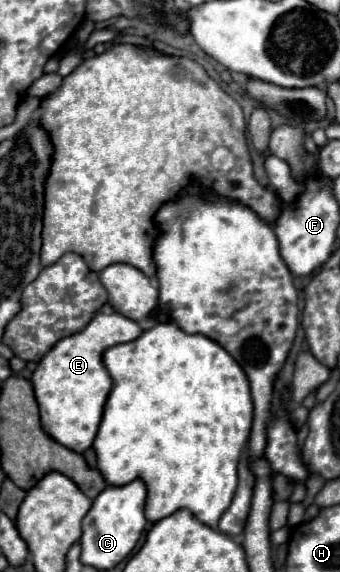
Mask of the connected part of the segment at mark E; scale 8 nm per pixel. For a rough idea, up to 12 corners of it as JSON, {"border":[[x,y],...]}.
{"border":[[105,304],[31,382],[49,436],[93,444],[113,380],[101,352],[143,328]]}

